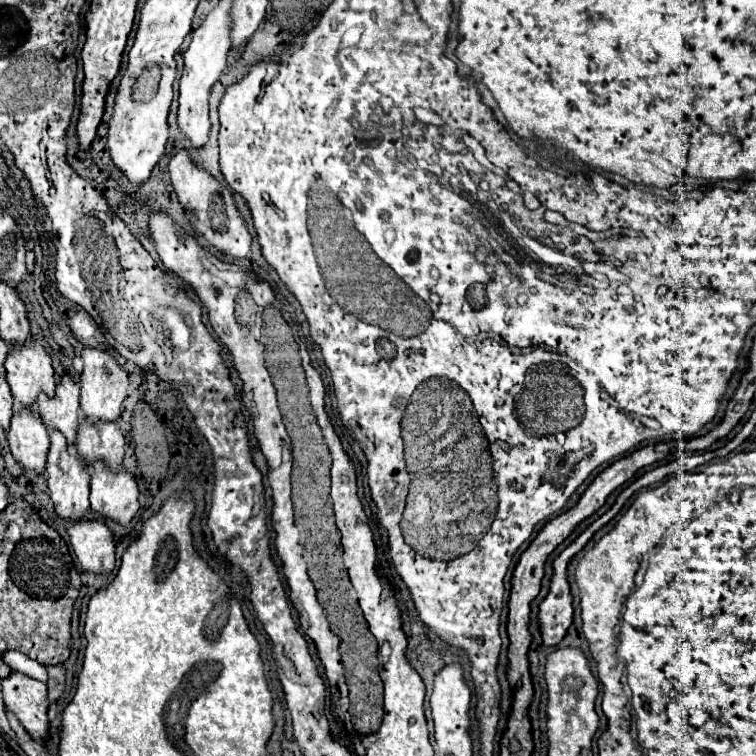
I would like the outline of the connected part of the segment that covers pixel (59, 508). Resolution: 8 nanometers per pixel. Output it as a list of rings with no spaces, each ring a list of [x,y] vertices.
[[[51,433],[51,447],[49,447],[49,457],[47,457],[47,485],[49,485],[49,495],[55,507],[55,513],[61,519],[69,521],[81,521],[87,511],[89,511],[89,471],[79,461],[77,453],[67,453],[67,441],[63,441],[61,433]]]

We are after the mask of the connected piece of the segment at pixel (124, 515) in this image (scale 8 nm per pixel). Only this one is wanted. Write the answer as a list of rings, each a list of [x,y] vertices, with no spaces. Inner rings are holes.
[[[103,463],[91,469],[91,511],[119,525],[131,523],[139,511],[139,489],[133,475],[125,469],[111,473]]]

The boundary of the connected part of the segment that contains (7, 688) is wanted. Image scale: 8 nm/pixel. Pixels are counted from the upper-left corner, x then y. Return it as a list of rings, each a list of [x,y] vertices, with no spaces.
[[[11,673],[1,679],[5,709],[15,713],[25,731],[41,741],[47,735],[47,687],[23,673]]]

